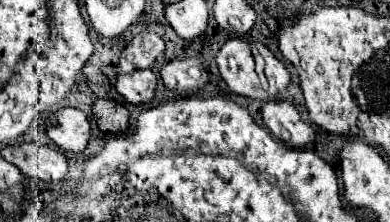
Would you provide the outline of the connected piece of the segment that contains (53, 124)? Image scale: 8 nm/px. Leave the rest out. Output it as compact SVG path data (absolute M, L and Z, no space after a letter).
M60 109L46 121L48 137L62 149L82 153L90 143L90 121L80 109Z

